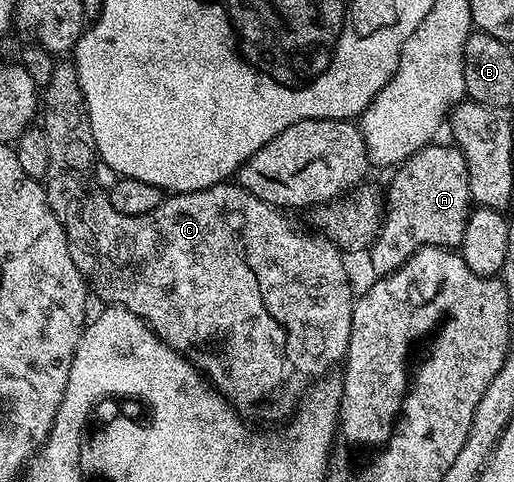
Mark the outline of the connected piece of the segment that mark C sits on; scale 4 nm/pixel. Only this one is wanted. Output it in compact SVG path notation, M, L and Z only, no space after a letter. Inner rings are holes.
M65 60L55 64L49 83L41 93L41 128L49 143L45 188L49 207L53 207L53 215L57 215L67 236L69 255L73 263L77 263L77 271L81 271L88 290L94 296L96 293L104 306L128 309L141 318L166 345L186 357L215 389L231 393L239 405L247 405L247 413L255 413L255 401L267 405L271 397L279 397L283 385L303 385L303 381L307 381L311 373L319 373L327 361L346 358L355 301L353 293L351 297L351 277L343 262L344 250L328 237L311 231L302 233L284 210L257 199L257 195L245 191L238 183L167 195L152 213L121 215L117 207L113 207L108 190L95 181L97 154L87 104L75 66ZM255 257L279 257L279 289L283 289L283 293L287 293L287 281L291 281L291 325L299 321L299 341L295 341L295 345L307 345L307 353L295 349L295 357L299 357L299 369L295 369L295 373L291 373L291 365L287 365L287 357L283 357L283 333L279 333L279 325L275 325L275 321L263 313L263 305L259 305L259 281L255 281L255 273L251 273L251 269L259 265Z

